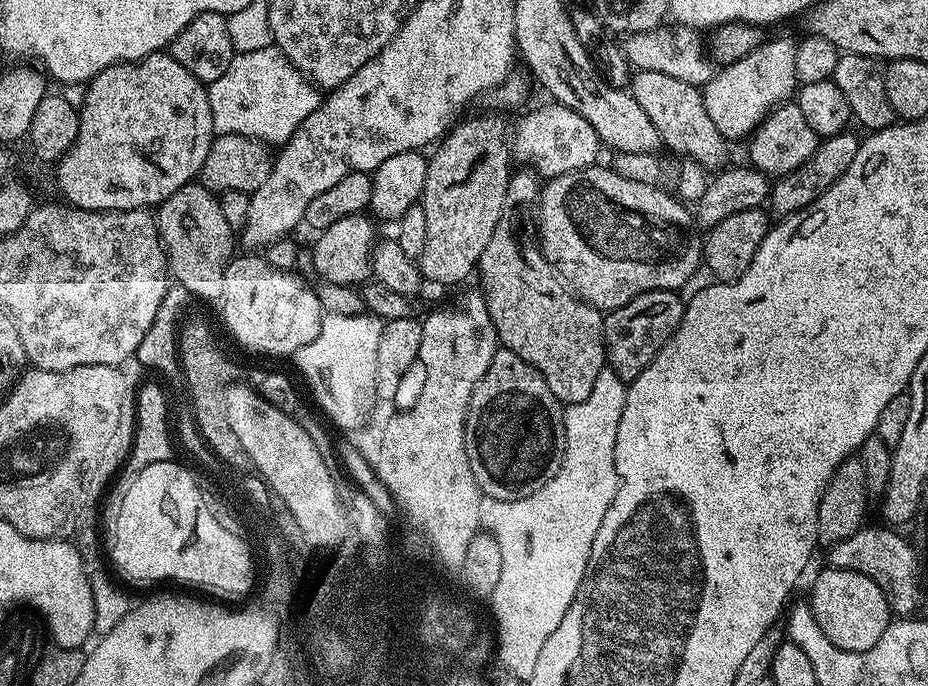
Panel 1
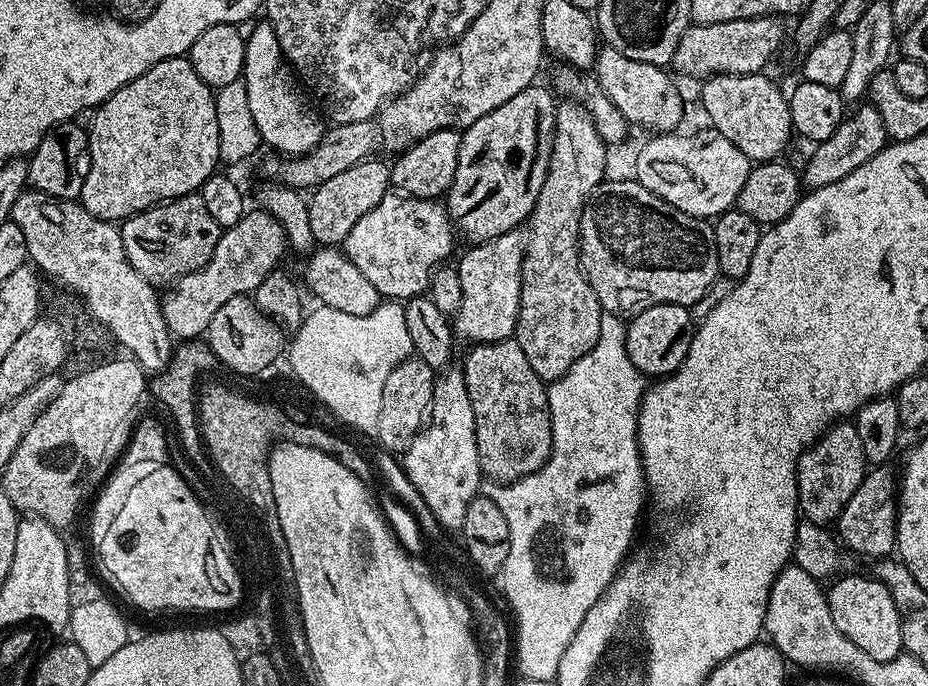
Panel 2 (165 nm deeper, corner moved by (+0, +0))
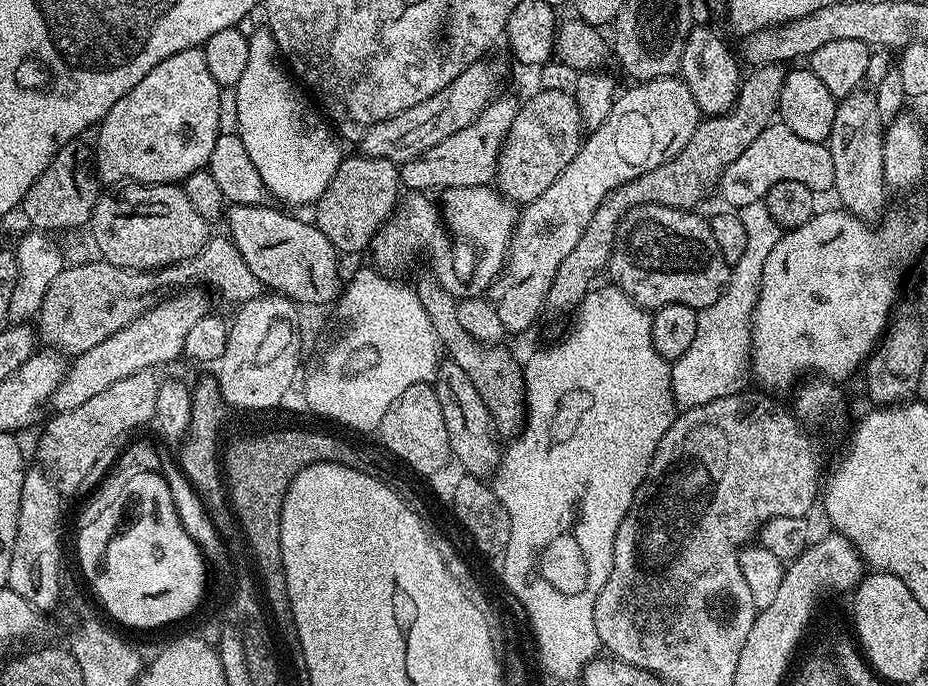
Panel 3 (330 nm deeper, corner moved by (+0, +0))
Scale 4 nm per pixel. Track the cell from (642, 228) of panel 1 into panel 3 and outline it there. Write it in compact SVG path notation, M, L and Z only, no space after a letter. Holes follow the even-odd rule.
M639 204L624 217L612 245L612 257L607 271L612 272L611 283L622 289L641 308L655 310L667 304L685 304L697 310L718 302L728 287L730 265L722 258L722 250L714 242L712 225L696 210L671 208L661 204Z

